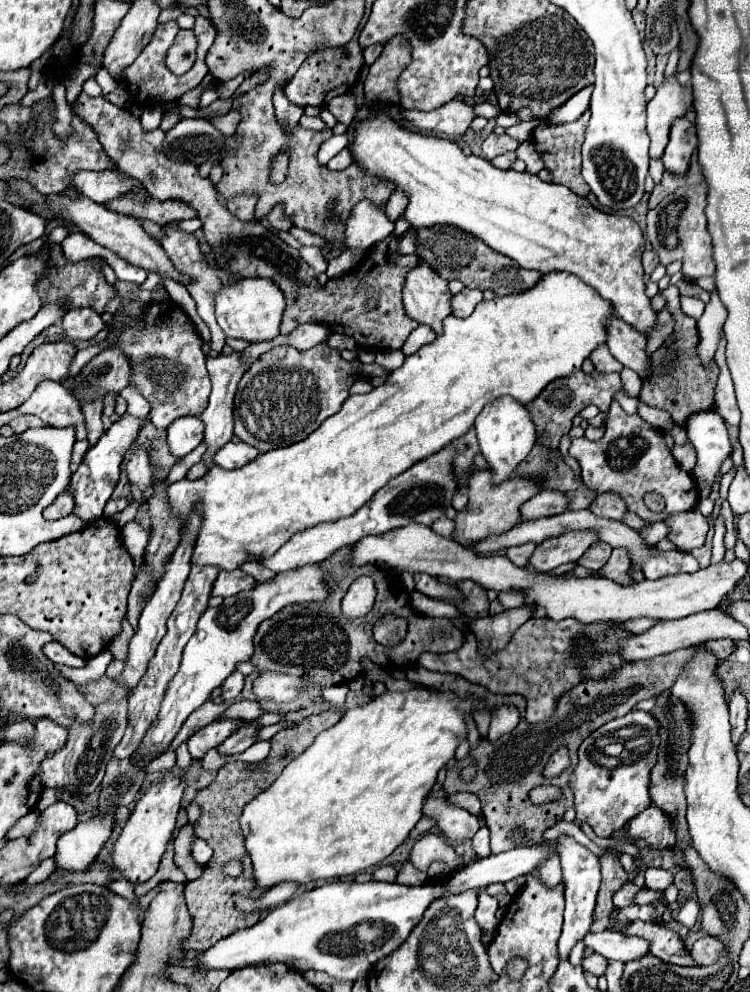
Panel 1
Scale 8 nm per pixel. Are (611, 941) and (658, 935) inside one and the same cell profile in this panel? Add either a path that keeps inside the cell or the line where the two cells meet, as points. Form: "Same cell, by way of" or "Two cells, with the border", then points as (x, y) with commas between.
Two cells, with the border (619, 930), (625, 936), (640, 936), (641, 938), (643, 938), (643, 940), (646, 940), (648, 942), (649, 953)

